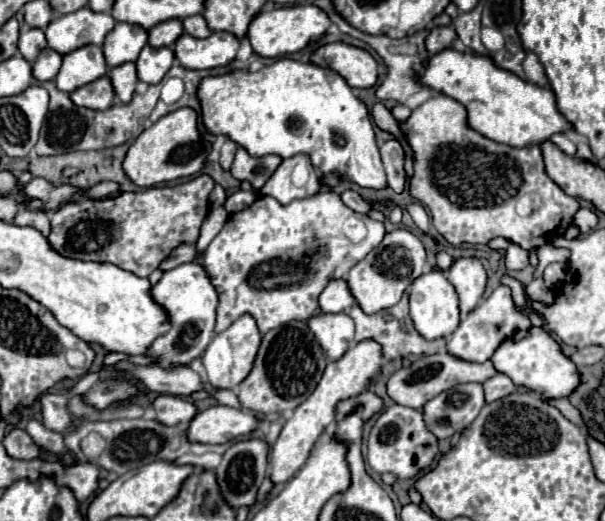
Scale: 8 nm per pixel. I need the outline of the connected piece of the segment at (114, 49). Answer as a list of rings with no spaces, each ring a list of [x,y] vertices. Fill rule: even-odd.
[[[116,23],[114,29],[106,35],[102,45],[108,67],[116,67],[128,61],[136,61],[140,49],[146,45],[148,33],[140,25]]]

